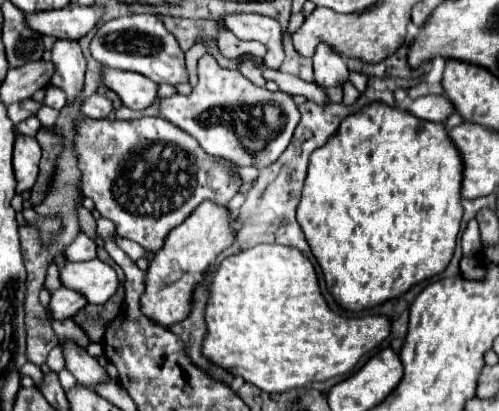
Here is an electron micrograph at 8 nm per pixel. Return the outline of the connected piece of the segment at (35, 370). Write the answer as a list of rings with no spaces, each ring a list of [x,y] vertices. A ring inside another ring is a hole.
[[[27,362],[24,366],[20,369],[20,375],[21,374],[27,374],[33,378],[35,381],[35,384],[37,387],[40,386],[42,379],[43,379],[43,373],[41,371],[40,366],[37,366],[33,363]]]

